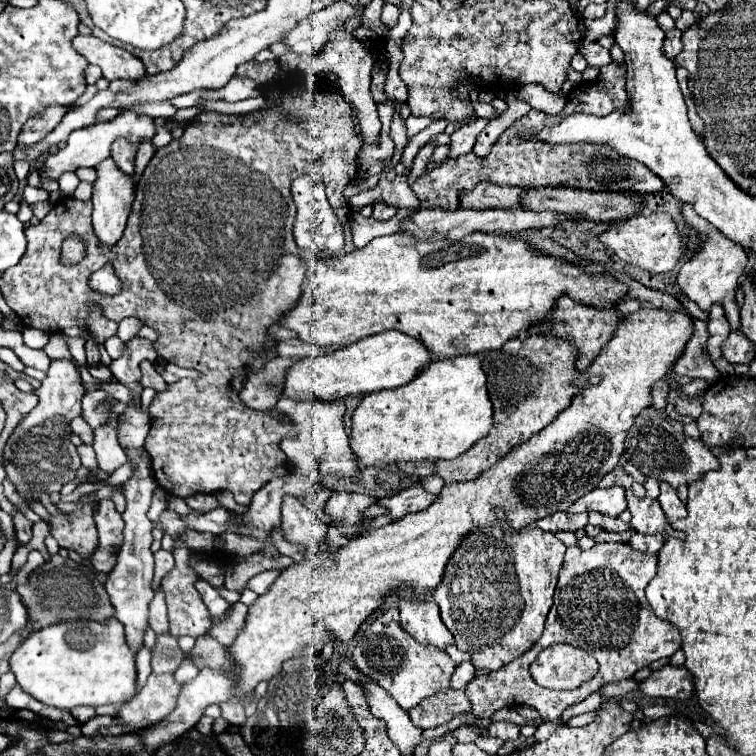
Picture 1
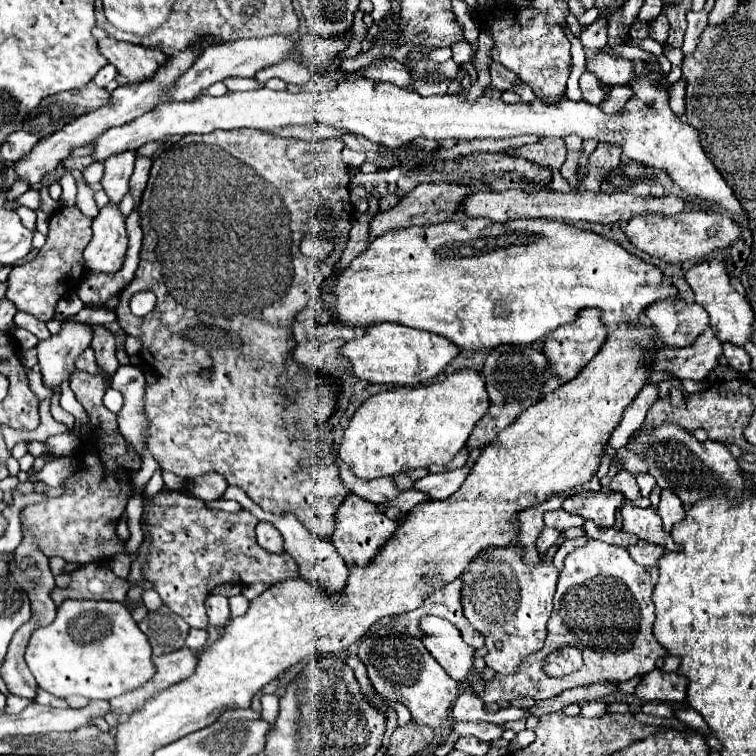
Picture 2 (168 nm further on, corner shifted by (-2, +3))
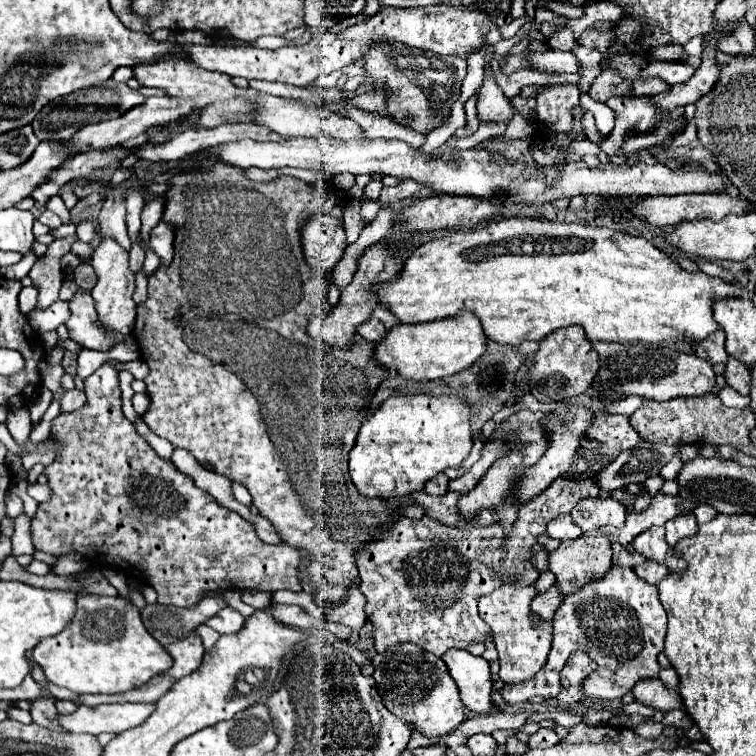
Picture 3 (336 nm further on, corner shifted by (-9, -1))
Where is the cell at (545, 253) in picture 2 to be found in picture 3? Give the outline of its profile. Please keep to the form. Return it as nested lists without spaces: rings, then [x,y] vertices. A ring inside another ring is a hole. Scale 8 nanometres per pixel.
[[[512,217],[502,221],[490,221],[486,225],[480,225],[480,229],[468,229],[468,231],[452,231],[446,237],[434,239],[422,247],[418,247],[412,257],[406,261],[404,269],[398,273],[394,281],[388,281],[388,285],[378,285],[382,289],[382,301],[386,301],[386,307],[400,319],[400,323],[426,323],[436,319],[454,317],[462,311],[472,311],[482,321],[484,333],[490,341],[498,341],[500,345],[520,345],[522,341],[542,341],[556,329],[568,327],[568,325],[580,325],[586,331],[588,341],[612,341],[612,343],[630,344],[637,341],[644,343],[670,343],[670,341],[692,341],[700,343],[710,333],[714,333],[720,325],[714,321],[712,315],[712,303],[714,299],[728,299],[728,297],[742,297],[742,289],[734,283],[728,283],[720,277],[710,277],[702,271],[688,273],[684,271],[672,257],[668,257],[664,251],[654,247],[644,237],[634,237],[630,233],[608,229],[608,227],[586,227],[586,225],[566,225],[566,223],[552,223],[546,219],[530,219],[530,217]]]

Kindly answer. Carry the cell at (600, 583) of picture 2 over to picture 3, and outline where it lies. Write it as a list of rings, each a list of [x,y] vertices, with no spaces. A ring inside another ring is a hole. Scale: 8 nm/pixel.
[[[614,565],[604,579],[584,585],[578,593],[566,597],[554,615],[554,641],[546,665],[534,679],[522,685],[504,685],[500,689],[504,701],[522,703],[540,695],[554,699],[560,689],[560,669],[570,649],[584,649],[594,657],[598,669],[586,679],[586,695],[598,699],[620,699],[642,679],[656,679],[660,673],[658,653],[664,651],[666,611],[658,599],[658,589],[646,585],[632,569]]]

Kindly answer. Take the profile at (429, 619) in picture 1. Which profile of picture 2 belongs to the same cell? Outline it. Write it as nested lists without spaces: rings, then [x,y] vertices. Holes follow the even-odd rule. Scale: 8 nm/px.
[[[427,615],[419,623],[423,631],[423,645],[427,651],[437,659],[437,663],[463,687],[469,683],[467,673],[473,667],[473,647],[469,647],[463,637],[459,635],[459,629],[435,615]]]

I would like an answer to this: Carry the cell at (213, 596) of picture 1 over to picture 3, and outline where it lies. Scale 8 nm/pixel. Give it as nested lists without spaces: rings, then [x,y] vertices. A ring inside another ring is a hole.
[[[224,607],[214,617],[210,617],[210,621],[206,621],[206,625],[216,629],[220,635],[224,635],[224,633],[238,633],[244,627],[244,617],[236,609]]]

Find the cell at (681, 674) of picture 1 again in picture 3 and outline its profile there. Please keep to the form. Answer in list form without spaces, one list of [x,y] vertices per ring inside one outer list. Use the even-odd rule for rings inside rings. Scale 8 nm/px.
[[[660,679],[638,681],[638,685],[634,685],[632,693],[638,703],[660,709],[660,711],[672,711],[672,709],[682,707],[682,699],[680,699],[678,691],[666,689]]]

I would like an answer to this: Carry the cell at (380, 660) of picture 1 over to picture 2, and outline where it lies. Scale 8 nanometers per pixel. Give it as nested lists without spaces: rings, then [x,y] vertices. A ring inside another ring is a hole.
[[[381,627],[377,635],[365,635],[361,639],[359,659],[365,663],[375,691],[385,699],[403,703],[411,711],[413,721],[433,729],[447,721],[453,699],[459,695],[459,683],[451,679],[449,673],[445,673],[445,669],[431,657],[431,653],[427,653],[421,639],[397,635],[389,627]]]

